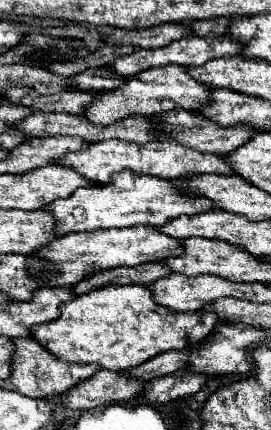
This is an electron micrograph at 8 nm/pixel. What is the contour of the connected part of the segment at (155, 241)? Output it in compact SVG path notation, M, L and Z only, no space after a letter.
M132 226L132 228L108 228L94 232L72 232L54 240L46 248L42 248L36 256L52 260L58 268L58 274L48 282L50 286L72 286L78 284L94 270L106 270L116 266L138 266L144 262L166 260L174 256L182 256L184 244L178 238L164 236L156 226Z

